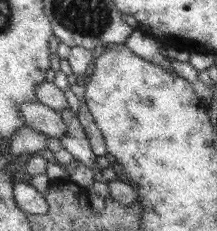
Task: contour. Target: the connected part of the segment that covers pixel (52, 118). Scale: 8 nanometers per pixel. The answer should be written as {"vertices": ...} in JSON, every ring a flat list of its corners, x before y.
{"vertices":[[40,102,20,104,20,117,28,126,50,138,60,139,66,134,66,123,62,115]]}

